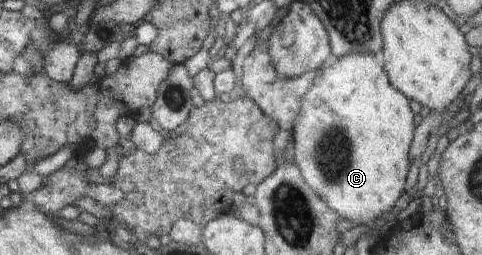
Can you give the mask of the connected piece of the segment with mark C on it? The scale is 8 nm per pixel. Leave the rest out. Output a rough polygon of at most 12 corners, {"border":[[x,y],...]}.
{"border":[[376,58],[316,69],[290,153],[354,224],[413,170],[409,99]]}

